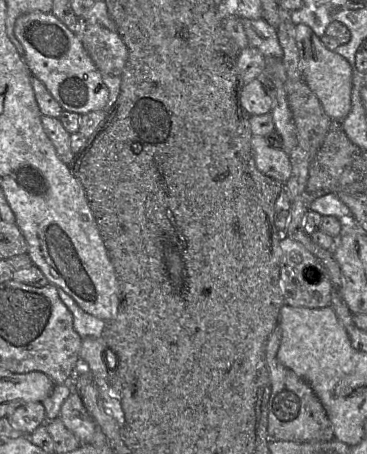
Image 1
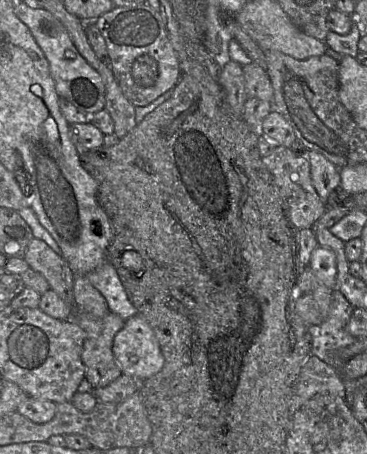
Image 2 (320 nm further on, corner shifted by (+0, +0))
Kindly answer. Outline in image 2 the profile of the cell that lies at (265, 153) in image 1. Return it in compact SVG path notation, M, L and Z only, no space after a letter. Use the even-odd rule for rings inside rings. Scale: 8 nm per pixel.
M276 145L266 156L262 157L263 163L271 173L277 186L278 194L286 205L287 216L296 230L311 228L326 210L326 205L317 194L310 176L310 163L289 148Z

